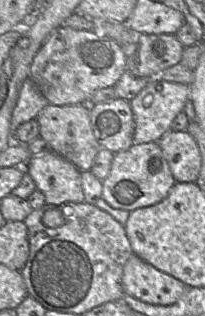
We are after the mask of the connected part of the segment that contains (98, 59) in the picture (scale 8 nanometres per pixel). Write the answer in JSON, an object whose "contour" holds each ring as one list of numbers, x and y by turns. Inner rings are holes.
{"contour":[[59,27,35,55,30,77,50,104,64,106,88,104,94,91,114,87,126,69,125,53,111,38,98,31]]}

